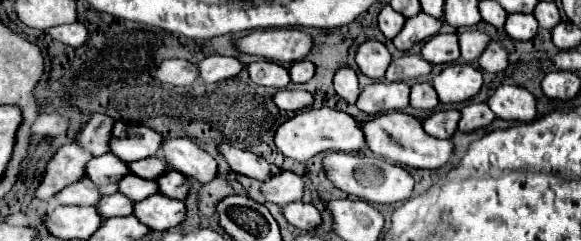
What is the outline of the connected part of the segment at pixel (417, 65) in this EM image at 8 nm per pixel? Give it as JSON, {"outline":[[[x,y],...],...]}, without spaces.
{"outline":[[[404,55],[398,59],[392,59],[388,71],[386,71],[386,81],[418,81],[430,73],[432,65],[422,59],[420,55]]]}

